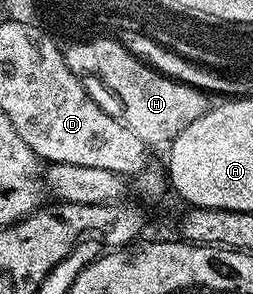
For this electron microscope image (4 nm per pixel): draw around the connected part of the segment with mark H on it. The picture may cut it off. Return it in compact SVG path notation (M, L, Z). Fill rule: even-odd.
M93 36L88 41L70 46L67 49L68 68L86 79L98 78L121 101L125 109L123 121L141 141L150 147L160 142L168 144L191 124L191 120L199 120L199 116L211 109L211 102L205 99L204 89L168 78L129 54L119 41L107 37Z

